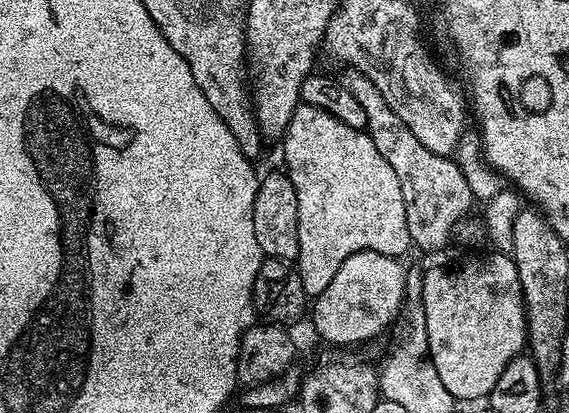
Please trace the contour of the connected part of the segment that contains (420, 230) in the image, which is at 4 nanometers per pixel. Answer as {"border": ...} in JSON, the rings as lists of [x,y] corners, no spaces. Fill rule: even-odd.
{"border":[[[355,70],[349,71],[349,73],[348,77],[343,77],[342,82],[346,86],[346,90],[350,90],[350,94],[354,94],[354,99],[362,102],[362,111],[366,113],[368,136],[374,142],[374,146],[378,146],[378,154],[382,154],[382,158],[386,158],[386,162],[390,162],[394,174],[398,174],[398,186],[402,186],[402,202],[406,202],[406,226],[410,230],[413,245],[417,249],[420,247],[422,250],[420,252],[424,254],[446,247],[451,240],[454,240],[460,225],[471,213],[468,211],[472,208],[472,188],[468,185],[463,170],[455,164],[455,159],[434,154],[434,150],[426,150],[426,146],[422,146],[422,142],[418,142],[418,138],[414,138],[410,126],[406,126],[406,122],[402,122],[402,118],[398,118],[398,114],[394,114],[394,110],[390,110],[390,102],[386,102],[386,98],[382,98],[378,86],[374,86],[374,82],[370,82],[370,78],[366,78]]]}

